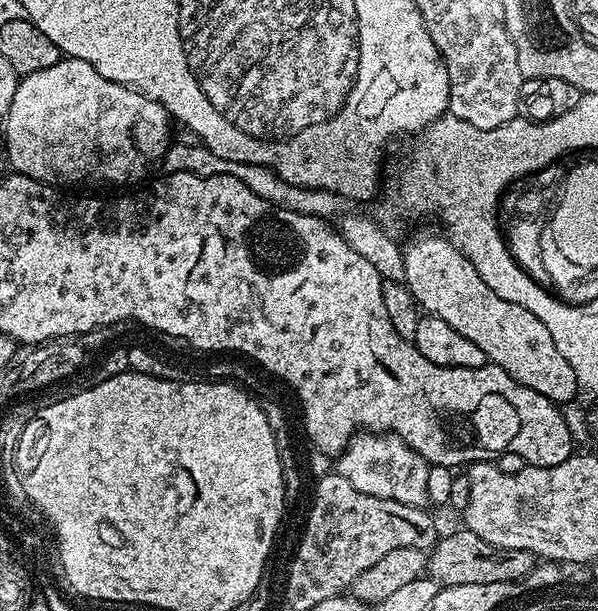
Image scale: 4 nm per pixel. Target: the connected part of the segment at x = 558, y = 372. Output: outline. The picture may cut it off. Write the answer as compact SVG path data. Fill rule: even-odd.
M439 236L424 237L403 250L406 286L419 308L427 316L442 319L442 323L450 323L450 327L454 327L458 335L466 335L470 343L474 343L488 356L491 364L497 365L499 369L505 369L519 385L530 387L530 391L538 391L538 395L542 395L548 401L563 403L570 400L578 393L574 367L570 367L570 363L562 359L562 351L554 347L554 339L550 339L550 331L546 331L542 319L538 319L538 315L530 315L530 311L490 291L490 287L486 287L482 275L478 275L474 263L466 259L464 252L457 245L453 245L447 236Z

